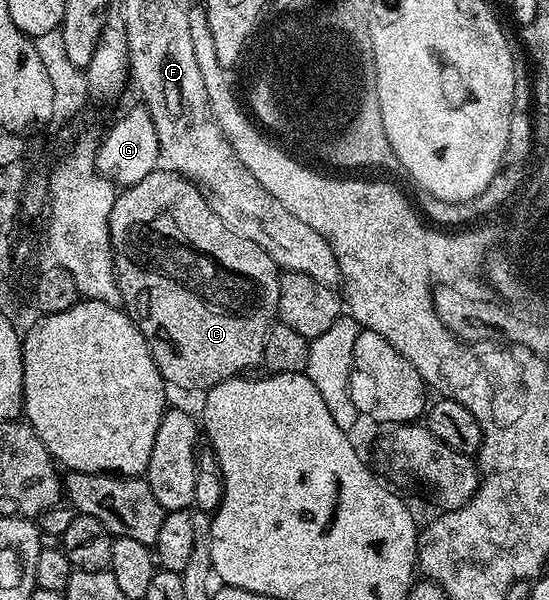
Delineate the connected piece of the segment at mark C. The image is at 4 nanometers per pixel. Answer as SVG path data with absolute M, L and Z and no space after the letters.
M159 167L154 173L145 175L141 183L126 186L116 196L113 203L113 211L109 215L109 235L111 236L111 249L115 253L115 278L117 287L121 291L122 308L135 326L143 332L143 337L148 347L151 348L151 354L159 368L159 374L168 386L176 385L179 389L206 391L212 389L217 383L228 381L230 377L240 376L247 371L243 369L251 369L255 364L258 366L262 362L267 334L271 332L272 325L277 321L281 270L265 250L257 247L257 243L237 235L219 218L212 202L205 196L204 190L200 189L194 181L187 180L180 173L172 173L166 167Z

